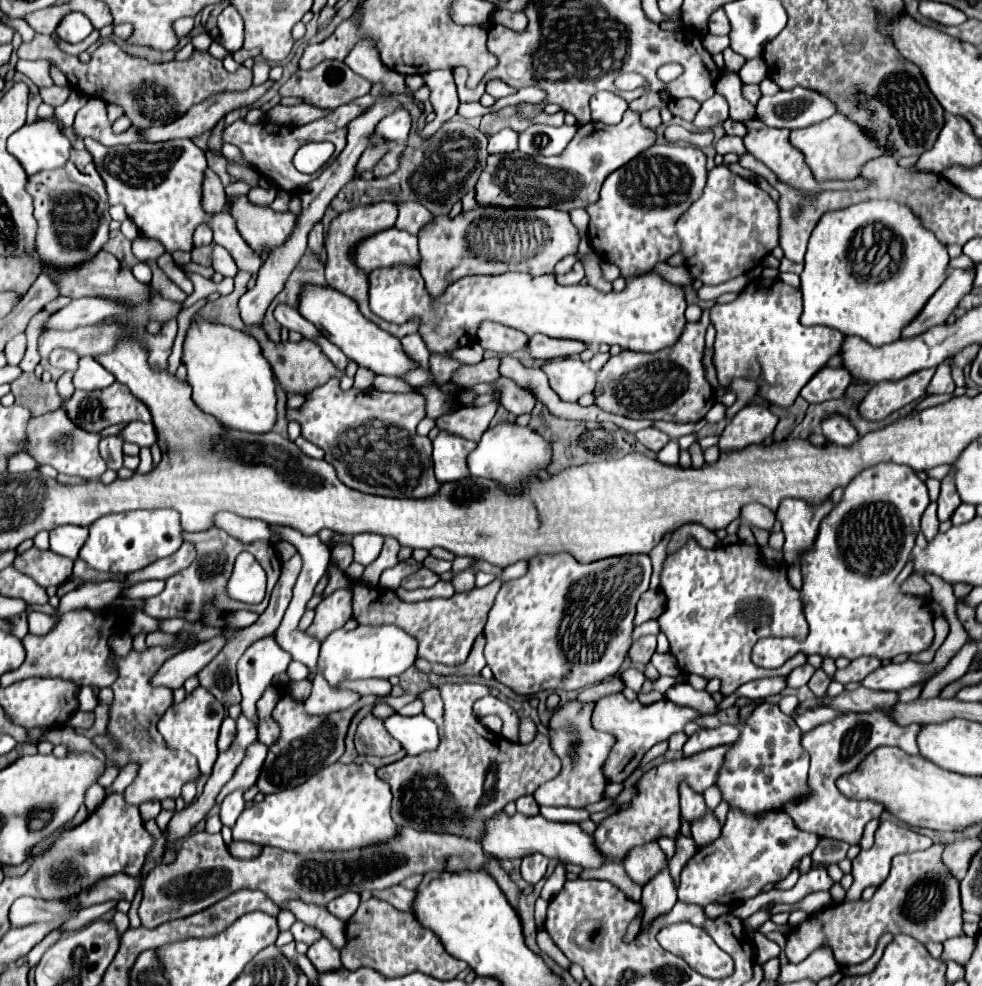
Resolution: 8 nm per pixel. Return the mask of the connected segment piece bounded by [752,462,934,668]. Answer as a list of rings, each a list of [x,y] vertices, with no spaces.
[[[892,462],[878,464],[874,468],[858,474],[846,488],[842,500],[832,508],[832,512],[822,520],[818,536],[810,548],[802,552],[802,562],[798,562],[802,572],[802,602],[808,620],[808,636],[804,640],[792,638],[766,638],[758,640],[752,650],[752,662],[762,668],[778,668],[794,654],[802,652],[806,656],[820,654],[822,658],[848,658],[858,656],[878,656],[880,660],[892,660],[896,654],[908,652],[916,654],[932,644],[934,628],[930,620],[930,608],[926,600],[898,594],[896,576],[910,560],[914,538],[920,530],[920,516],[930,504],[926,484],[908,466],[898,466]]]

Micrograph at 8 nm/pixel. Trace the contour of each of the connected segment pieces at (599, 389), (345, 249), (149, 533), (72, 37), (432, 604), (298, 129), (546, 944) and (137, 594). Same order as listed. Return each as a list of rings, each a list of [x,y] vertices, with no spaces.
[[[704,310],[700,322],[686,324],[680,340],[674,346],[652,354],[622,350],[618,356],[612,356],[598,374],[598,384],[594,392],[596,406],[628,418],[668,422],[702,420],[716,402],[714,390],[710,390],[706,370],[702,364],[704,334],[708,324],[710,324],[708,310]]]
[[[378,202],[378,204],[370,204],[370,206],[356,206],[348,212],[342,212],[332,224],[330,224],[330,236],[328,236],[328,242],[326,242],[326,252],[328,252],[328,262],[326,262],[326,282],[330,288],[346,294],[348,298],[352,298],[358,306],[360,306],[360,312],[372,320],[374,324],[378,324],[382,330],[390,332],[392,336],[398,336],[398,338],[404,338],[406,334],[412,334],[418,330],[418,324],[420,320],[418,318],[412,318],[408,320],[406,324],[390,324],[386,320],[382,320],[380,316],[374,316],[374,312],[370,312],[368,308],[368,288],[370,288],[370,282],[368,282],[368,272],[366,270],[360,270],[356,266],[356,260],[354,260],[354,250],[358,246],[360,240],[372,236],[372,234],[378,234],[378,232],[384,232],[388,228],[394,226],[396,222],[396,216],[398,216],[398,206],[392,204],[392,202]]]
[[[136,510],[108,514],[90,524],[90,534],[80,550],[80,558],[88,568],[112,574],[130,574],[146,568],[154,560],[174,554],[182,546],[182,528],[174,510]]]
[[[72,12],[60,22],[56,36],[70,44],[76,44],[76,42],[82,42],[84,38],[88,38],[92,32],[94,32],[94,26],[90,24],[90,20],[80,12]]]
[[[330,562],[328,564],[328,586],[322,596],[326,598],[332,592],[342,590],[342,588],[350,590],[352,592],[352,618],[358,624],[398,624],[402,630],[406,630],[410,636],[418,640],[418,658],[454,666],[454,664],[462,664],[468,658],[476,636],[484,632],[486,616],[502,584],[504,582],[496,578],[484,588],[474,588],[470,592],[454,594],[452,598],[432,598],[432,600],[408,604],[408,602],[402,602],[394,590],[388,590],[382,586],[366,586],[358,580],[352,580],[350,576],[346,576],[344,570],[338,568],[336,562]]]
[[[344,104],[344,106],[338,106],[336,112],[332,112],[330,116],[326,116],[322,120],[316,120],[316,122],[310,122],[310,124],[304,124],[304,126],[294,126],[294,128],[292,126],[280,126],[280,124],[274,124],[270,120],[262,120],[258,124],[250,124],[244,118],[240,118],[240,120],[236,120],[230,126],[224,128],[222,140],[238,146],[240,152],[242,152],[244,162],[248,166],[252,166],[254,170],[258,170],[274,186],[278,186],[284,192],[296,192],[300,186],[304,186],[304,184],[308,184],[310,180],[316,178],[316,174],[302,174],[302,172],[294,170],[292,156],[296,154],[296,150],[302,144],[308,144],[308,142],[332,140],[334,146],[336,146],[336,150],[342,152],[342,148],[344,148],[344,136],[346,136],[346,124],[352,118],[356,118],[358,114],[362,114],[360,106],[356,106],[356,104]]]
[[[538,928],[538,946],[542,952],[546,952],[550,958],[554,958],[562,968],[570,966],[570,960],[558,950],[558,946],[552,942],[552,938],[548,936],[548,932],[544,928]]]
[[[149,580],[124,589],[120,597],[125,599],[146,599],[158,595],[165,586],[164,580]]]

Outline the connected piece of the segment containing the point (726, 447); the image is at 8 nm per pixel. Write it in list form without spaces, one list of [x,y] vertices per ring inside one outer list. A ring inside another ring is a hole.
[[[750,404],[742,408],[724,428],[718,448],[720,452],[732,452],[746,448],[748,444],[760,444],[776,428],[778,418],[766,406]]]

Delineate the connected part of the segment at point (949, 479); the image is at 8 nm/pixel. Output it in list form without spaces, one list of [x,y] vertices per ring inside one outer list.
[[[954,470],[942,480],[942,488],[940,488],[940,498],[938,498],[938,520],[944,522],[952,516],[952,512],[960,506],[960,496],[954,488]]]

